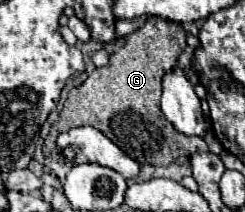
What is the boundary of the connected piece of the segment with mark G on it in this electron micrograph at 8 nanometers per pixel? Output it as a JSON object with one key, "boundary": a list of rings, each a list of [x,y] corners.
{"boundary":[[[149,17],[141,29],[125,37],[125,45],[113,53],[105,67],[95,69],[83,85],[69,91],[69,97],[63,103],[57,123],[53,123],[45,145],[53,147],[57,135],[63,131],[91,125],[101,129],[113,143],[119,143],[119,147],[123,147],[123,151],[127,151],[133,159],[139,159],[139,163],[169,165],[179,155],[209,151],[201,137],[179,135],[179,131],[163,119],[159,107],[161,77],[177,65],[177,59],[185,47],[185,29],[181,23],[167,23],[159,17]]]}

